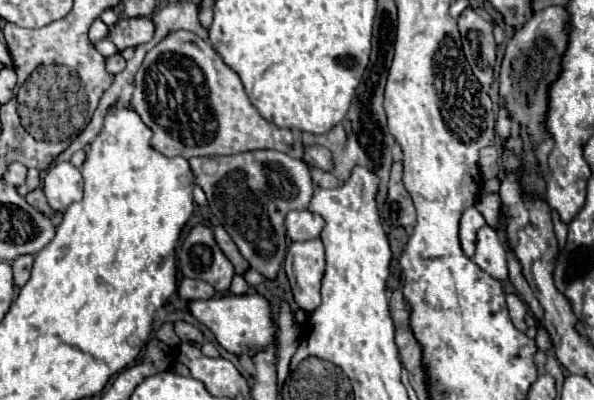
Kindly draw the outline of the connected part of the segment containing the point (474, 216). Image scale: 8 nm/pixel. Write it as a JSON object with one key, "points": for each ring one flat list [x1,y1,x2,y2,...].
{"points":[[470,206,462,212,462,218,460,218,460,244,462,244,462,250,468,258,474,256,474,248,476,248,476,230,480,226,484,226,484,218,482,214]]}

